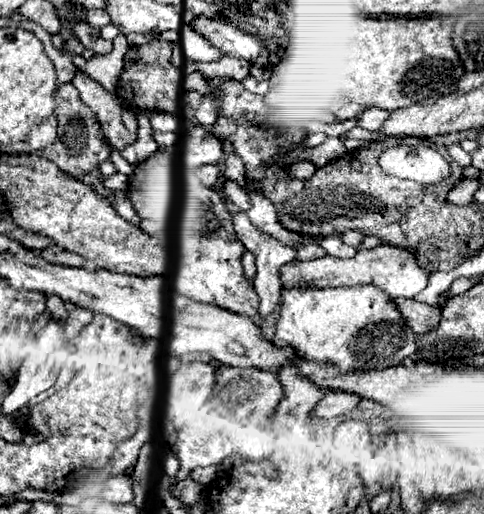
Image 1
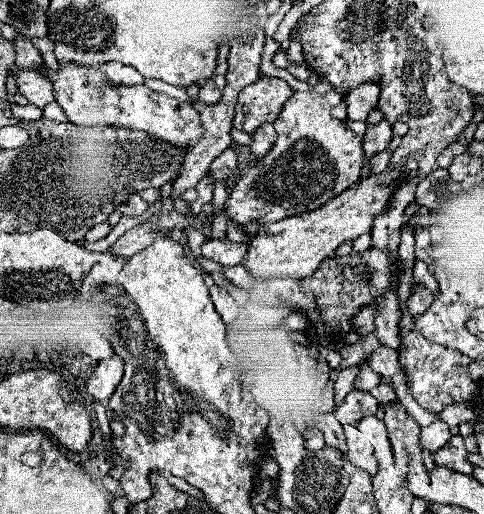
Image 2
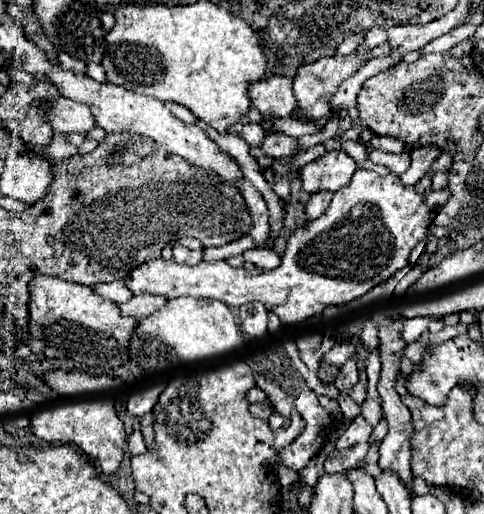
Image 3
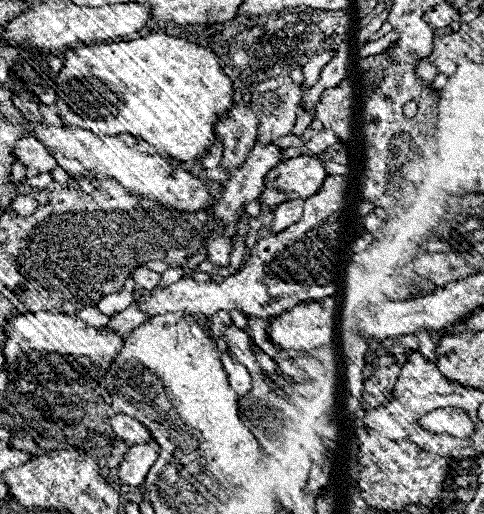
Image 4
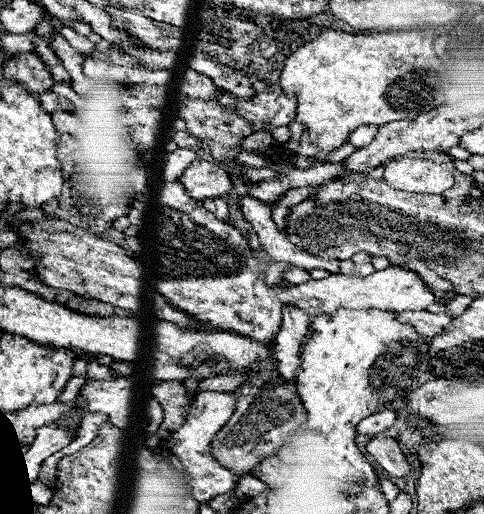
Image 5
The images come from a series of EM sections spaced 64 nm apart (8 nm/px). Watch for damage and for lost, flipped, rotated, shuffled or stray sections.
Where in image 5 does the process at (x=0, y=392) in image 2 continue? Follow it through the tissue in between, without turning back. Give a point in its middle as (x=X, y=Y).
(x=456, y=473)

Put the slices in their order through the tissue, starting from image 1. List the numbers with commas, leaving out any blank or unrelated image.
1, 5, 3, 4, 2

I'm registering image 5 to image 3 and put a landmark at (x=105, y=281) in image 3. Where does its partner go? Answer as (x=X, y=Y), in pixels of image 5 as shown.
(x=445, y=297)

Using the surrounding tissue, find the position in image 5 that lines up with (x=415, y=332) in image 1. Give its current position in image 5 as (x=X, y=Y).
(x=435, y=344)

